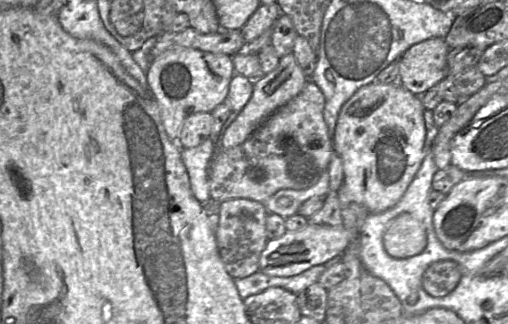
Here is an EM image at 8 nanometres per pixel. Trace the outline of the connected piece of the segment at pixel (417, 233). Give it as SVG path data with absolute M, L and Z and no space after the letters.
M402 213L389 224L383 246L389 256L405 259L421 254L427 246L424 225L412 214Z

